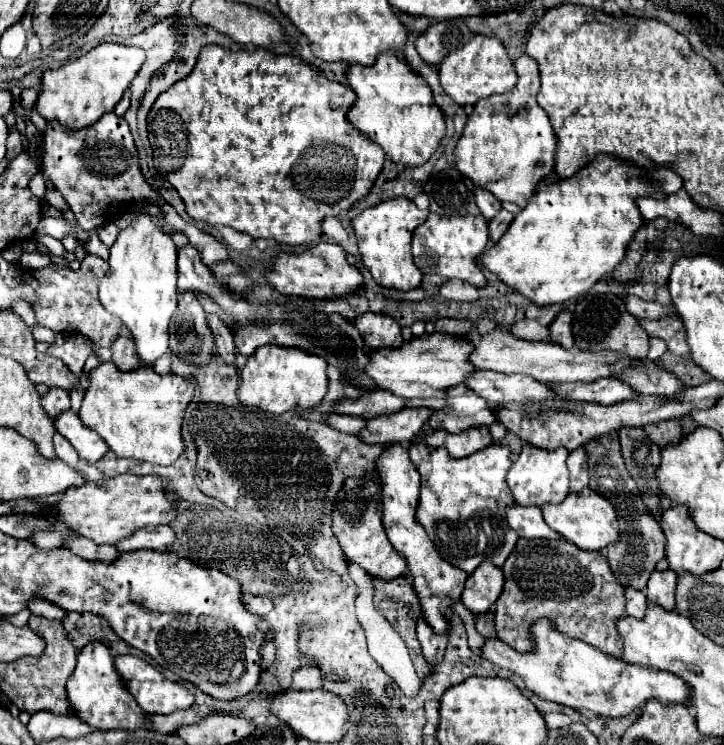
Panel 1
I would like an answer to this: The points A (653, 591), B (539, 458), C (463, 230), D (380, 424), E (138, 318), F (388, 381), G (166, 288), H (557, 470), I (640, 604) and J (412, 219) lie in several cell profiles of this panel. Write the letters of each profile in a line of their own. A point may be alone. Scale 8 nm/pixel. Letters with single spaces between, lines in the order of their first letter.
A
B H
C
D
E G
F
I
J

